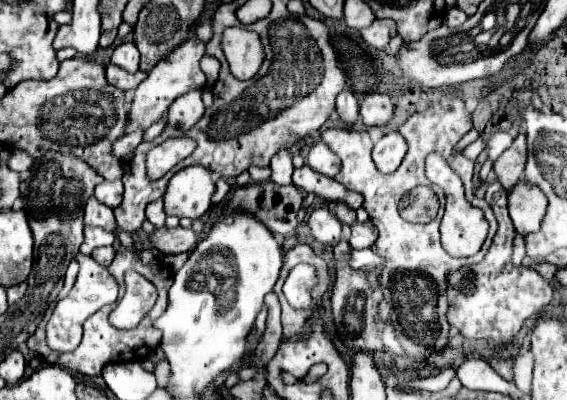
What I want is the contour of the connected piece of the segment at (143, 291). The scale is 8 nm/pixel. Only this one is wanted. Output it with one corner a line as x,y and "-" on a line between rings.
129,271
125,275
125,295
117,301
117,307
109,313
109,323
119,329
133,329
155,305
157,289
141,277

